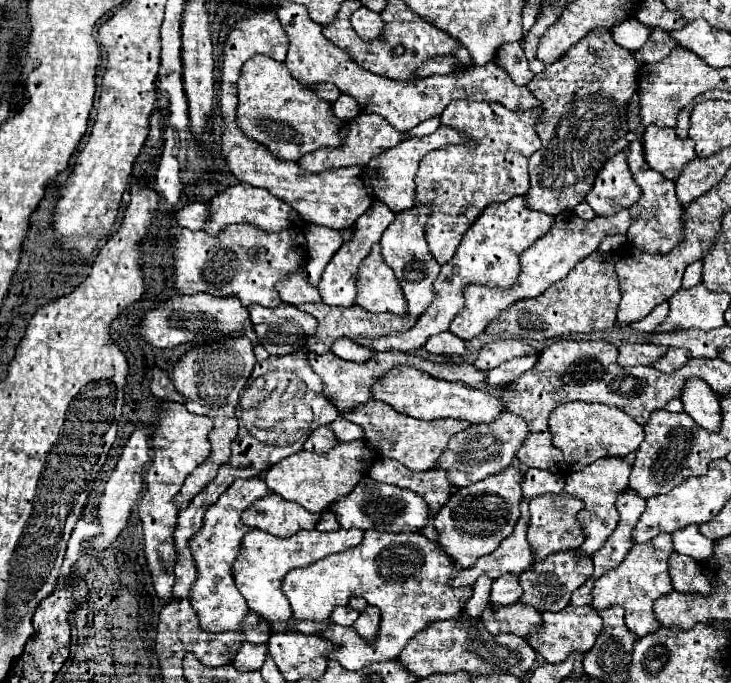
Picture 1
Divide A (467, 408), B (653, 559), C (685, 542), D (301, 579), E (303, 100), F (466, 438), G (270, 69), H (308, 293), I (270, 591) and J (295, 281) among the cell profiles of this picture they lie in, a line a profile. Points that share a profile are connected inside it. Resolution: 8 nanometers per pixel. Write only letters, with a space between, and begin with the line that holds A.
A
B
C
D
E G
F
H J
I

